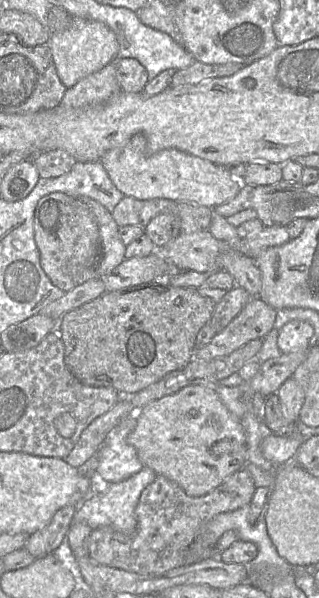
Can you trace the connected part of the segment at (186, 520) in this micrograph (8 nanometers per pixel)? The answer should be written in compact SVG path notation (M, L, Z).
M244 468L232 473L220 485L200 497L187 495L175 482L157 475L155 480L141 492L135 508L136 529L132 533L119 532L109 526L92 529L89 537L89 557L97 564L139 574L164 573L177 567L190 565L192 563L187 564L188 546L192 543L199 527L215 515L250 504L255 489L250 473Z

